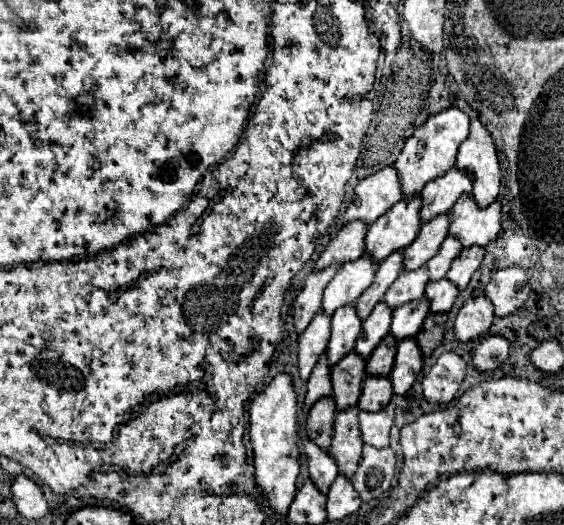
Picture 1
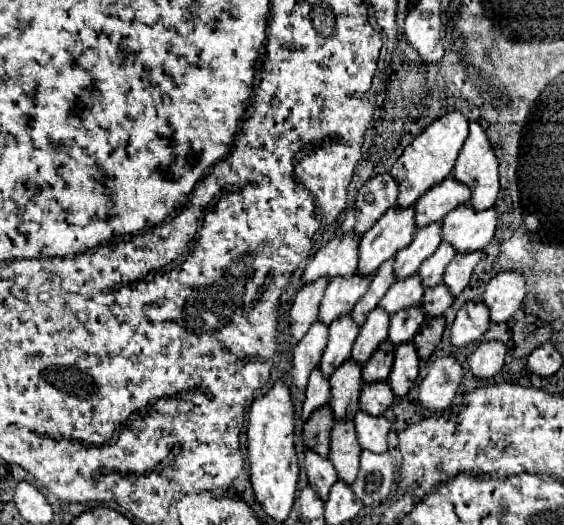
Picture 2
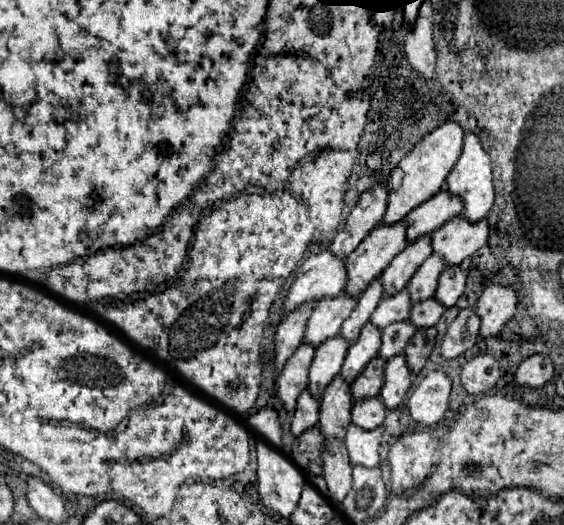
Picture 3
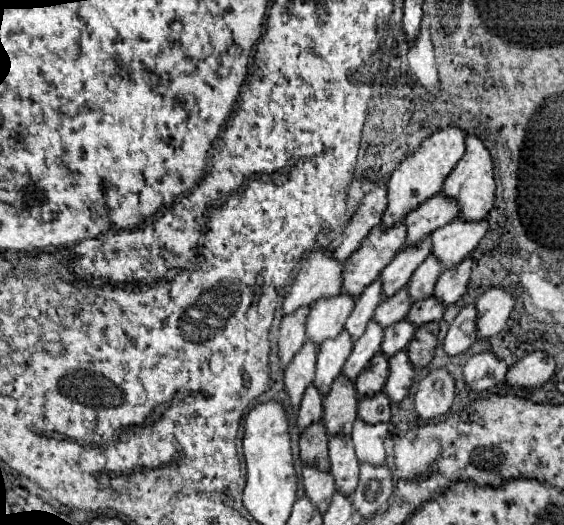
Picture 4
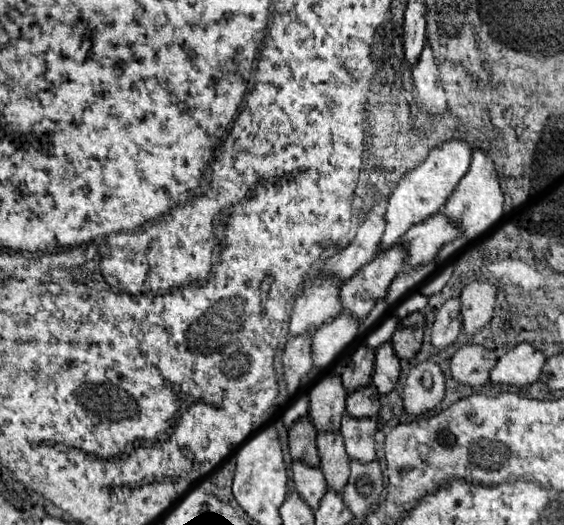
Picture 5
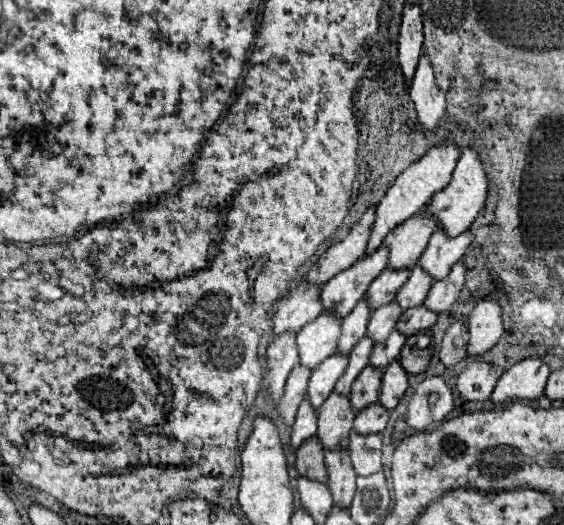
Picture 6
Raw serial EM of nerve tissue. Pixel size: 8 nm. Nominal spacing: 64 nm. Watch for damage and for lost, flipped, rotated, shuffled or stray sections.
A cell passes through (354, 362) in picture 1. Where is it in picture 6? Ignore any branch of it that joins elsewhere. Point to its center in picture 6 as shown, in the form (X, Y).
(336, 417)

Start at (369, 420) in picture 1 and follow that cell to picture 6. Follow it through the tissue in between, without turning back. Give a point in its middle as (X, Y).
(365, 450)

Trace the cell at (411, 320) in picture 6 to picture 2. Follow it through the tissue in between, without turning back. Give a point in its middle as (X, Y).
(436, 302)

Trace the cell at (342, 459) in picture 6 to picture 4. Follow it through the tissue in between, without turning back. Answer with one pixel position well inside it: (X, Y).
(345, 466)

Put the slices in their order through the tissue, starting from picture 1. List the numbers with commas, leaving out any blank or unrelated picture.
1, 2, 3, 4, 5, 6

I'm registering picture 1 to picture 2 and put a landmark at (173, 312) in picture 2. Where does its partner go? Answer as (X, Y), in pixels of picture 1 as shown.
(173, 312)

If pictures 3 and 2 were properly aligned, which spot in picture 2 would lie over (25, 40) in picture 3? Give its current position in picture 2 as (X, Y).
(29, 34)

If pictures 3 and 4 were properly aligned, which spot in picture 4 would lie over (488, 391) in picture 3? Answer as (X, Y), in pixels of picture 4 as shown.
(494, 382)

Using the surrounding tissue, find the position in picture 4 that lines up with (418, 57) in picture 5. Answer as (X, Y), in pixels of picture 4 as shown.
(415, 53)

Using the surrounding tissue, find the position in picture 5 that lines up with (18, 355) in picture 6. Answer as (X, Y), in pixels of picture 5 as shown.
(24, 362)

